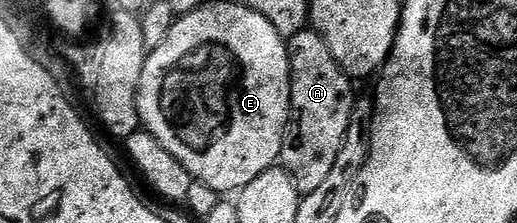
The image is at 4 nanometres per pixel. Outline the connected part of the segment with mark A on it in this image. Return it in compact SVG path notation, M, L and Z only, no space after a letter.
M314 27L302 29L287 41L291 60L291 116L279 152L281 167L291 178L301 195L317 191L343 146L343 139L355 110L357 94L352 78L333 59L325 39Z

